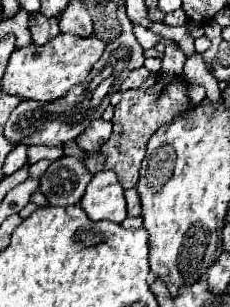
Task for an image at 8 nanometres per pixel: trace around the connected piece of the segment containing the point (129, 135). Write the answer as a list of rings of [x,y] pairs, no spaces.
[[[161,73],[149,89],[127,89],[121,97],[121,101],[115,105],[115,117],[113,117],[113,133],[107,143],[101,145],[95,153],[85,153],[83,163],[89,169],[91,175],[111,169],[117,173],[119,183],[123,189],[137,185],[137,175],[141,161],[145,157],[145,145],[149,137],[165,123],[171,123],[175,117],[187,113],[191,109],[191,101],[187,95],[187,83],[179,75],[167,75]]]

